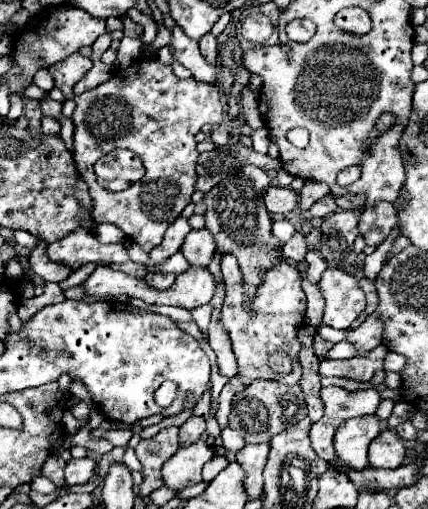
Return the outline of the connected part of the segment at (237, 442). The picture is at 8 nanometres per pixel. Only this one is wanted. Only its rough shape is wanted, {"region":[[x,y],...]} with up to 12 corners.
{"region":[[223,428],[223,446],[237,452],[245,446],[241,432]]}

